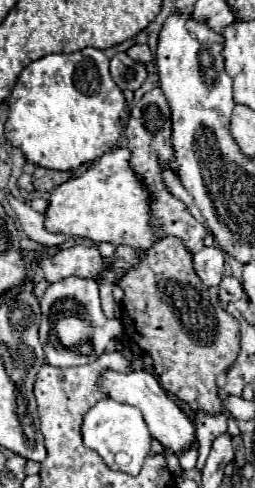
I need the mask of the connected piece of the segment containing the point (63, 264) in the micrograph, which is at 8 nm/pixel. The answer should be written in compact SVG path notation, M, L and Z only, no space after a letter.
M75 245L75 247L59 251L55 257L41 259L39 267L43 271L43 277L49 283L55 283L65 277L95 279L101 269L101 263L103 259L95 247Z

